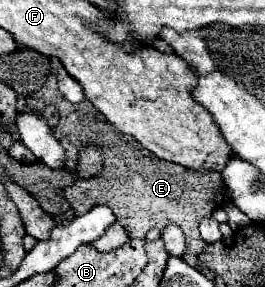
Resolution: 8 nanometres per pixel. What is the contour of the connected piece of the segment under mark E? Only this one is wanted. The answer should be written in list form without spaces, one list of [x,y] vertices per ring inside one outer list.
[[[49,76],[44,84],[45,90],[26,97],[26,105],[32,111],[42,111],[48,103],[56,105],[60,113],[60,123],[52,129],[56,139],[66,149],[66,169],[74,173],[78,159],[82,155],[100,155],[102,159],[102,171],[96,175],[96,179],[82,179],[78,177],[72,185],[64,189],[64,197],[74,209],[74,217],[80,217],[88,213],[96,205],[106,205],[114,211],[118,223],[126,229],[130,227],[130,237],[146,237],[148,229],[164,229],[166,225],[174,223],[178,225],[186,235],[186,247],[188,253],[184,253],[184,261],[192,267],[198,265],[198,255],[206,251],[206,243],[200,239],[198,225],[200,219],[210,217],[216,207],[222,205],[222,177],[214,171],[192,171],[186,167],[180,167],[176,163],[162,161],[154,157],[150,151],[140,147],[130,135],[120,133],[114,125],[110,125],[104,115],[96,111],[96,107],[84,99],[82,103],[70,103],[62,97],[57,88],[57,77]]]

